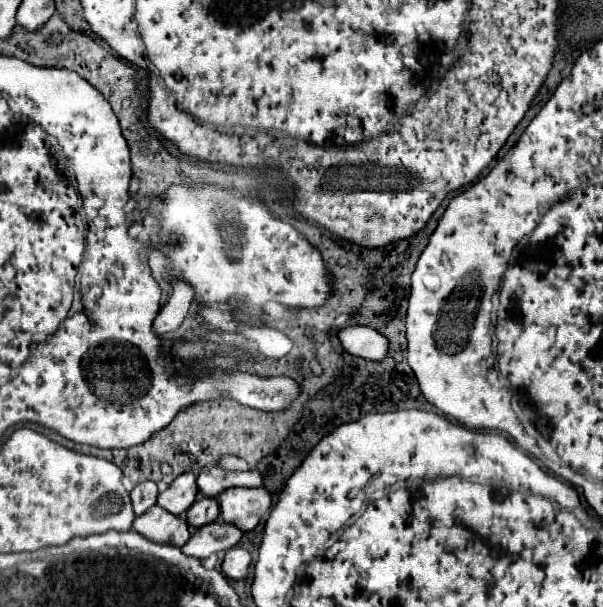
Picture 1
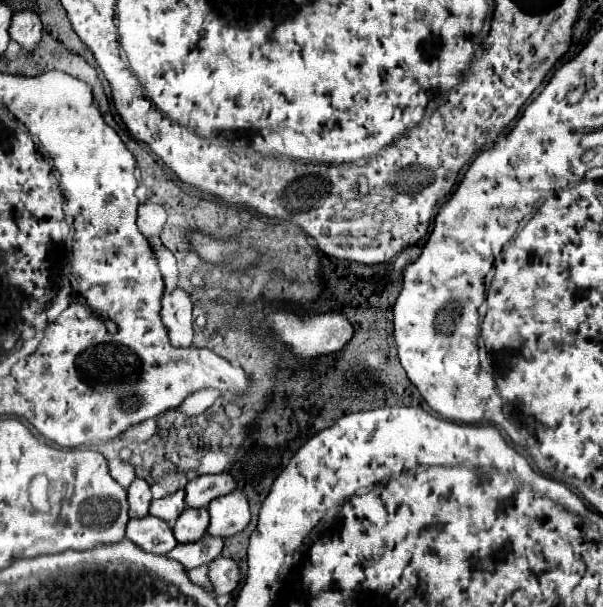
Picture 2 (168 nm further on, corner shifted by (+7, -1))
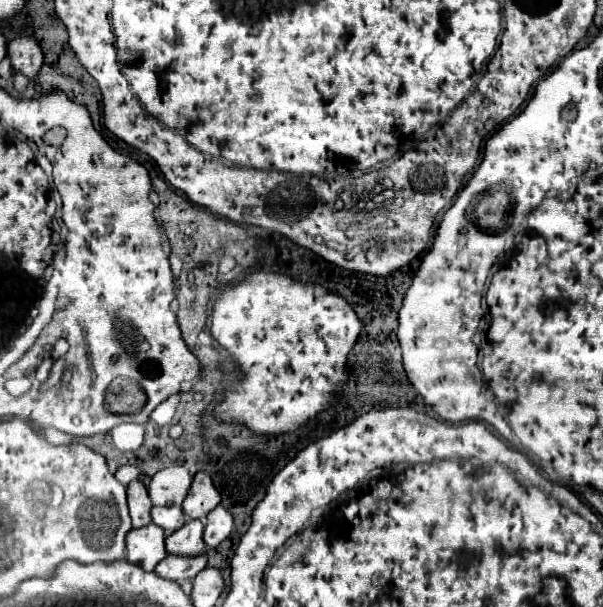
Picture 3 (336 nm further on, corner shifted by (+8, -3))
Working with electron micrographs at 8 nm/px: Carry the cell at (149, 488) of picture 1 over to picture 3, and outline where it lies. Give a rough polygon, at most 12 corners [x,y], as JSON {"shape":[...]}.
{"shape":[[142,480],[130,482],[128,506],[134,528],[152,524],[152,502]]}

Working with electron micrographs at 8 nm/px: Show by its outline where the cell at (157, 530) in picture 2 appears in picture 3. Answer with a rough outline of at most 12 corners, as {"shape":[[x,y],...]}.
{"shape":[[156,524],[130,530],[126,560],[152,572],[166,556]]}

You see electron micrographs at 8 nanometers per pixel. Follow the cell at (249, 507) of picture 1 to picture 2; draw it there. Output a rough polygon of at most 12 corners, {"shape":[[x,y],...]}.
{"shape":[[233,490],[211,502],[207,532],[233,536],[251,520],[249,500]]}

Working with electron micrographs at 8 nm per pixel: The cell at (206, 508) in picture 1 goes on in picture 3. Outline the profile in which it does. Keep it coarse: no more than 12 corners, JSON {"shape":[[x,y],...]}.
{"shape":[[190,520],[166,538],[172,556],[200,556],[206,550],[202,522]]}

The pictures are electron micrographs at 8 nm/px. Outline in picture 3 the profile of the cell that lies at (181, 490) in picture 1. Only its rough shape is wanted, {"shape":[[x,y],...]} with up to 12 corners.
{"shape":[[154,506],[152,522],[166,536],[186,524],[180,506]]}

